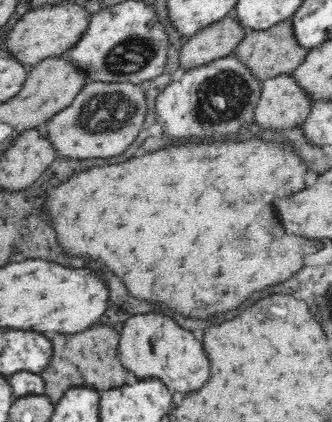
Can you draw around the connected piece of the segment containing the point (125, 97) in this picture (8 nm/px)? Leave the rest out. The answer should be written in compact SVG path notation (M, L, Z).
M93 81L81 89L75 100L61 112L54 114L45 123L48 132L48 141L56 149L57 156L68 156L69 158L109 158L115 154L122 154L135 142L137 134L140 134L148 115L148 104L145 91L140 84L131 82L103 82Z

